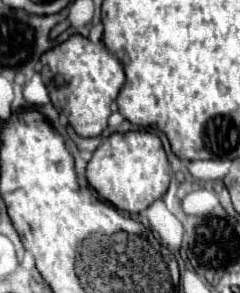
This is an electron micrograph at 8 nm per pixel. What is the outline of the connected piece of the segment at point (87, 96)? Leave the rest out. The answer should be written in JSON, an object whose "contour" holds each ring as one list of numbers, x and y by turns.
{"contour":[[71,35,65,43,47,51,41,57,41,77,47,83,51,101,63,109,69,125,81,137,97,137,107,127,111,103,117,99,125,73,119,59,107,51,103,43,91,43,83,35]]}

